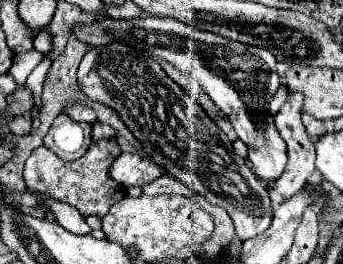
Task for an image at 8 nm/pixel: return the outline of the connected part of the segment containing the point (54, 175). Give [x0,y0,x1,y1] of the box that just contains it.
[23,139,125,217]

